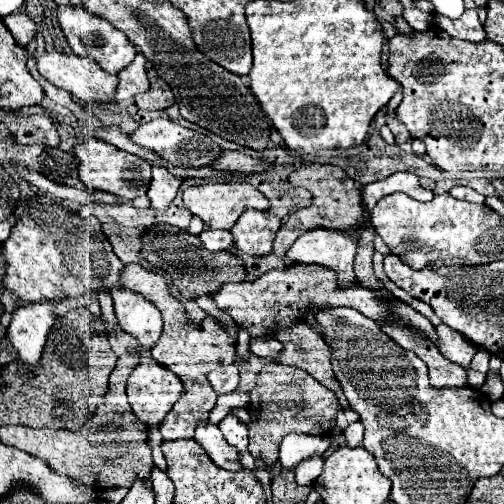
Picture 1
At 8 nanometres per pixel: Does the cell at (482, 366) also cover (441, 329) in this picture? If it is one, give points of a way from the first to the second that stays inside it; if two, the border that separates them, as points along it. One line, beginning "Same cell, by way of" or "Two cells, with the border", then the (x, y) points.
Two cells, with the border (464, 367), (467, 367), (467, 365), (471, 363), (472, 358), (480, 348)

